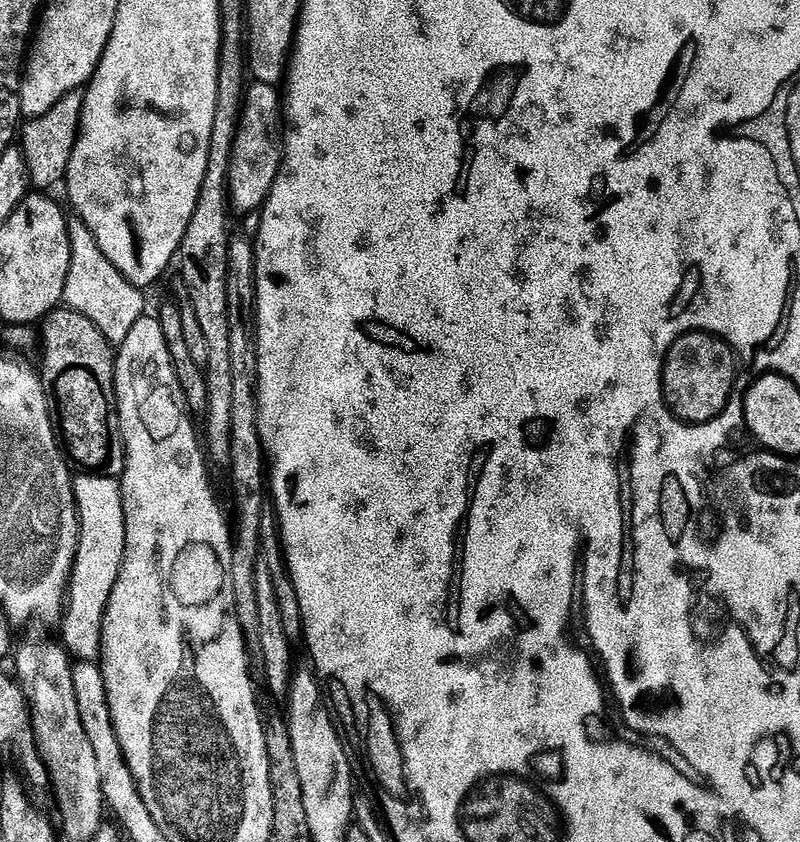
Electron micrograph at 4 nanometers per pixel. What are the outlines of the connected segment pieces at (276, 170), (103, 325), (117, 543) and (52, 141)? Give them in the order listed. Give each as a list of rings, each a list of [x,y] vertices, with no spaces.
[[[252,82],[246,88],[246,103],[232,147],[232,162],[228,165],[230,204],[240,212],[255,213],[267,200],[284,163],[286,116],[282,111],[282,96],[277,85]]]
[[[76,218],[71,221],[72,261],[70,274],[66,278],[63,303],[74,312],[81,312],[102,334],[109,344],[119,346],[133,329],[141,316],[145,315],[141,289],[134,287],[118,269],[102,254],[94,234],[84,221]]]
[[[88,474],[74,484],[76,510],[80,518],[80,544],[76,547],[76,561],[72,567],[72,581],[68,583],[66,611],[62,617],[62,643],[77,661],[101,659],[100,643],[104,633],[104,615],[112,601],[112,591],[118,580],[126,546],[124,525],[124,495],[113,477]]]
[[[83,91],[67,92],[53,108],[46,110],[46,114],[33,116],[23,125],[22,151],[27,158],[31,183],[37,189],[48,190],[51,184],[56,184],[59,180],[61,183],[67,177],[68,163],[72,157],[72,151],[76,148],[76,142],[80,138],[84,98]]]

